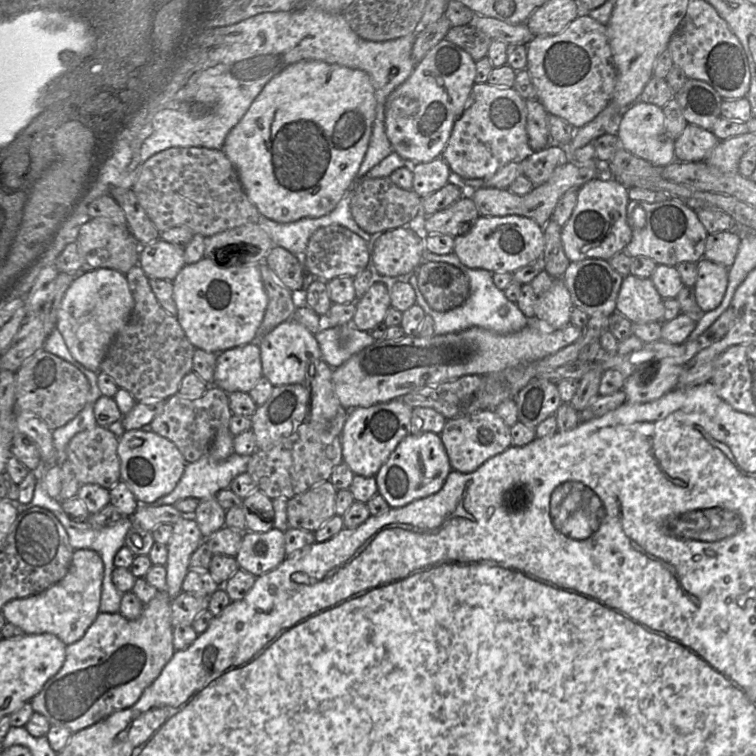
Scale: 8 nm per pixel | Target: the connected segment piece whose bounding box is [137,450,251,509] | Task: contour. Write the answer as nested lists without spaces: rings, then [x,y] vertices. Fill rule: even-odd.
[[[208,452],[199,460],[187,463],[182,477],[176,487],[167,495],[153,503],[138,501],[137,509],[145,505],[173,505],[184,498],[211,499],[216,494],[229,488],[231,481],[238,475],[247,472],[251,455],[231,454],[218,461],[209,456]]]

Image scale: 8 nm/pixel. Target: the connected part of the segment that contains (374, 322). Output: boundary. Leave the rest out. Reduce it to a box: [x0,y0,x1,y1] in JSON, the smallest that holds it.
[352,282,391,332]

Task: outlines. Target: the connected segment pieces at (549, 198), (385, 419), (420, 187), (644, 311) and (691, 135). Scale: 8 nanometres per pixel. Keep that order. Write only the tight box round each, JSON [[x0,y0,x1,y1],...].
[[471,161,599,228],[340,399,413,477],[411,157,450,198],[616,275,664,323],[674,123,719,162]]

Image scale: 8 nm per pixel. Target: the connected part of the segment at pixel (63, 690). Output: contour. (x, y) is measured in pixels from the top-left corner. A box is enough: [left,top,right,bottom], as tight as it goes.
[30,591,174,733]

